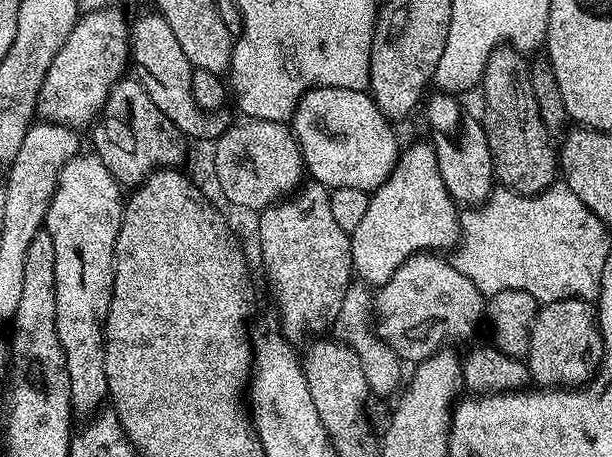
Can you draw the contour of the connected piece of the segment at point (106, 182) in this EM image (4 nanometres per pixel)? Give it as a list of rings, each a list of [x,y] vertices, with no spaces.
[[[81,151],[62,167],[58,187],[44,216],[44,229],[54,243],[56,330],[66,359],[72,407],[77,414],[87,414],[100,407],[95,405],[109,400],[104,366],[104,320],[112,298],[116,240],[126,200],[120,192],[122,186],[110,175],[106,163],[95,152]]]

